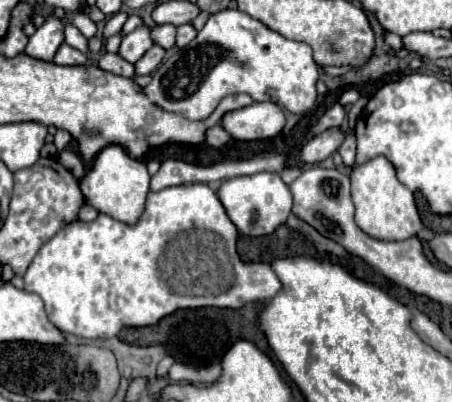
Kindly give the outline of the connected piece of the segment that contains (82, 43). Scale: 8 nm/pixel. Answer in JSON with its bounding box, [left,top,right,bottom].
[64,18,88,52]

